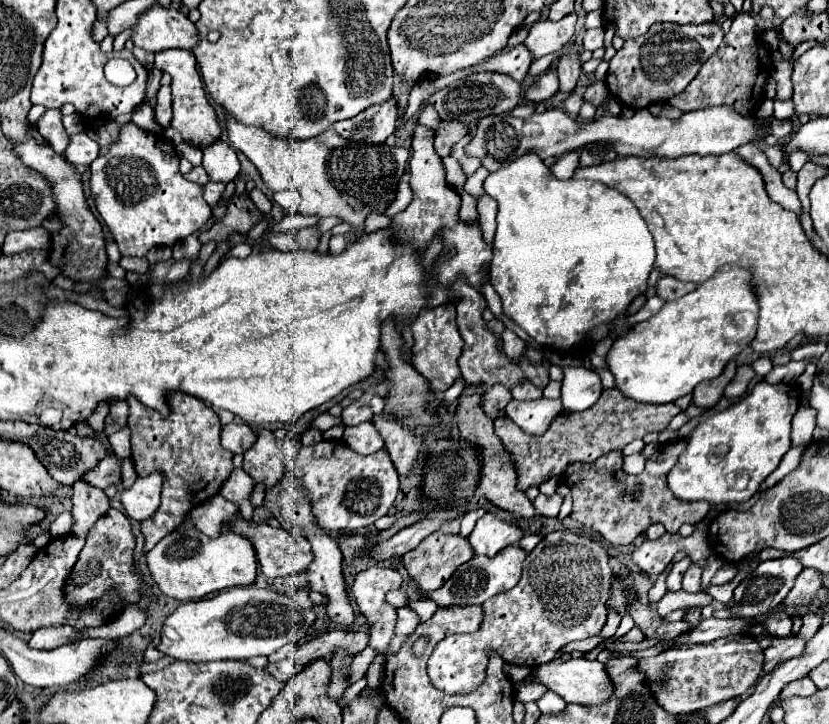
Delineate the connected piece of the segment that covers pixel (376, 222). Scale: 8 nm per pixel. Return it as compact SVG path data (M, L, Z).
M369 214L367 220L364 221L364 232L373 232L379 228L389 228L391 226L391 218L389 216L377 216L377 214Z

